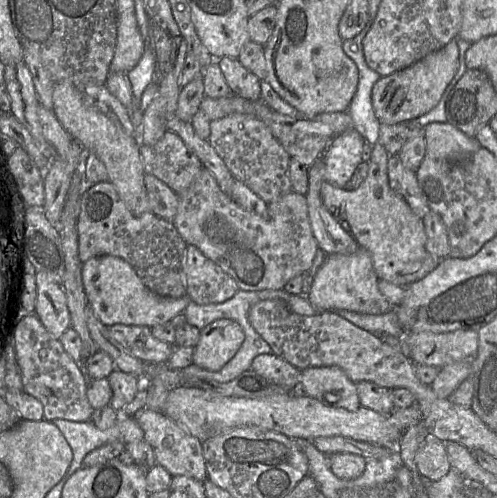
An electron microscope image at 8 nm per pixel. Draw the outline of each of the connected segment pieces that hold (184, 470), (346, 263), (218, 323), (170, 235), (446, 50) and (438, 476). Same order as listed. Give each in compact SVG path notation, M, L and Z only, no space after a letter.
M146 407L136 412L133 417L143 430L143 439L153 448L157 465L165 468L173 477L188 476L200 482L204 482L208 478L203 457L203 442L187 433L181 425L162 412L155 412Z
M358 248L352 253L327 255L314 275L311 291L306 297L318 313L348 310L361 314L384 314L396 307L381 294L378 282L370 253Z
M218 319L205 326L194 347L193 363L219 371L237 353L245 339L242 327L231 319Z
M110 181L98 182L83 192L77 219L77 235L78 256L82 263L96 256L113 255L127 261L144 285L155 294L172 298L180 298L186 294L187 281L183 266L188 244L180 236L173 220L162 219L152 212L133 214Z
M456 39L429 53L412 65L387 76L381 76L372 89L372 105L381 124L397 124L428 113L440 101L459 68Z
M429 433L418 448L415 462L420 475L432 482L441 480L452 469L444 443Z

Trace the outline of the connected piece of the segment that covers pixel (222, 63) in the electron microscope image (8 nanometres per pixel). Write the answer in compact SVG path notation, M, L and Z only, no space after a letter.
M222 57L217 61L224 77L235 95L249 99L261 98L261 80L247 70L238 58Z

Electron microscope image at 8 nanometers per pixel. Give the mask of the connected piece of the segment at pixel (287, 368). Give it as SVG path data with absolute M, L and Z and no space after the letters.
M274 353L257 356L250 369L276 384L299 391L301 370Z

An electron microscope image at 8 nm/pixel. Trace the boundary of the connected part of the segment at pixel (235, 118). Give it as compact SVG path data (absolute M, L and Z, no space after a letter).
M234 113L212 120L210 129L208 142L233 177L249 187L267 204L293 191L289 177L291 156L264 122L247 114Z

